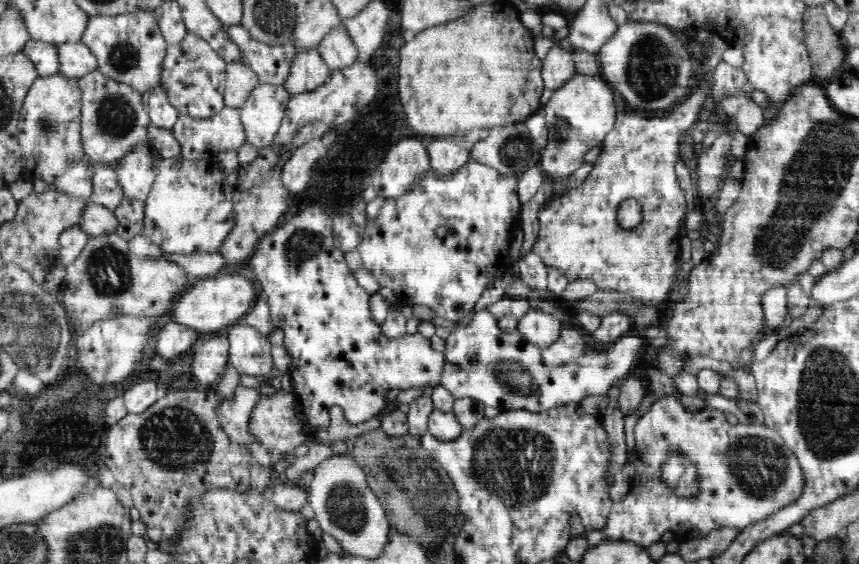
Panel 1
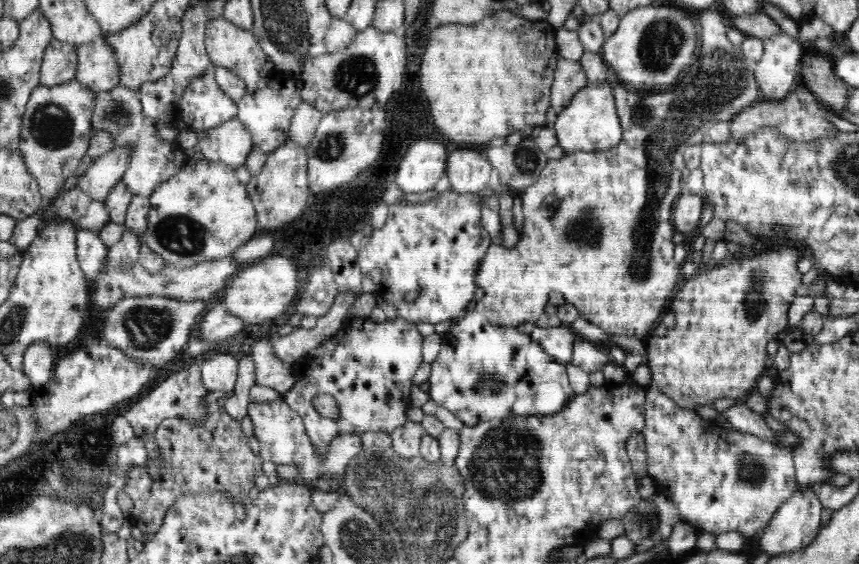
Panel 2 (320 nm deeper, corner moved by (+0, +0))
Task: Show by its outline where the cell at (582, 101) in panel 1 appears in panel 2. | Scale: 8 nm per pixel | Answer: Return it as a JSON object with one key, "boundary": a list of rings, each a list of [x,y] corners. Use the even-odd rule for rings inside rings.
{"boundary":[[[607,81],[598,85],[587,85],[578,90],[570,104],[559,111],[555,126],[557,140],[566,154],[574,151],[598,152],[620,144],[623,138],[619,114],[615,105],[613,86]]]}

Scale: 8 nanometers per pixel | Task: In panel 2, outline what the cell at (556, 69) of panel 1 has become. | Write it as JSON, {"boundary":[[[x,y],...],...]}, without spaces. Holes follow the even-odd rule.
{"boundary":[[[560,57],[551,86],[551,106],[558,111],[566,108],[572,96],[587,85],[587,76],[581,63]]]}

